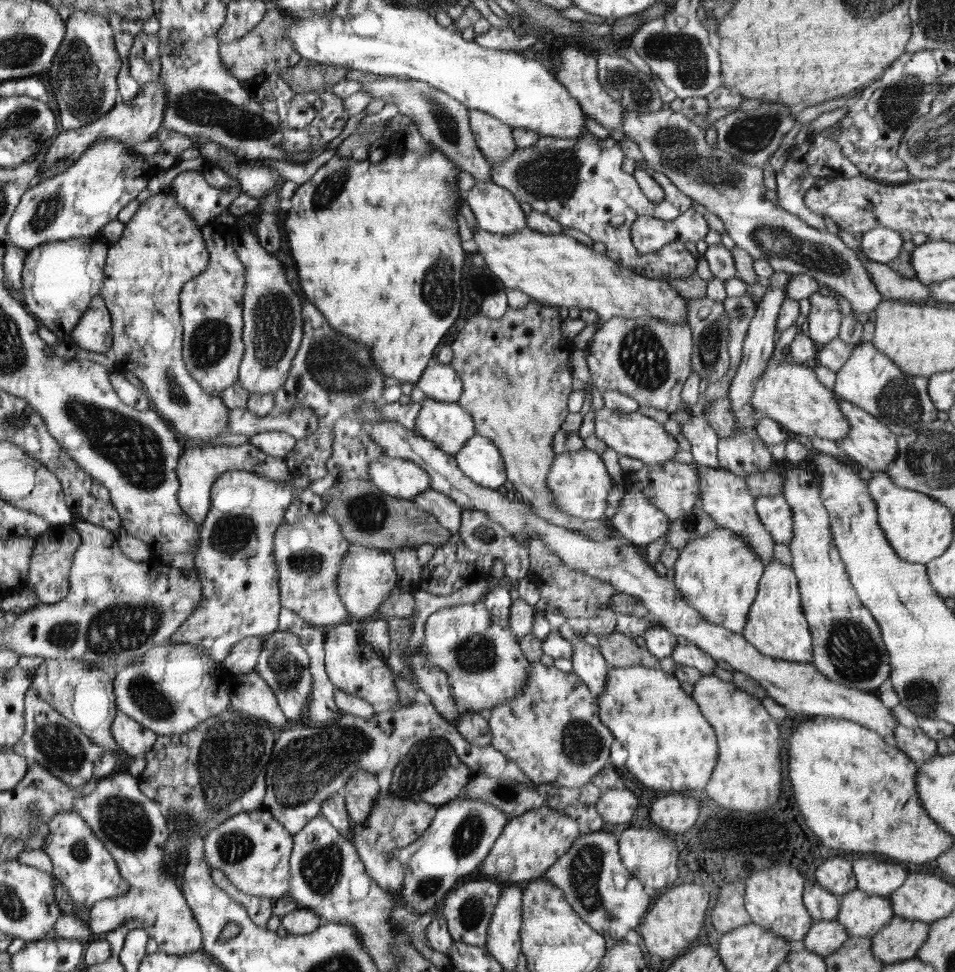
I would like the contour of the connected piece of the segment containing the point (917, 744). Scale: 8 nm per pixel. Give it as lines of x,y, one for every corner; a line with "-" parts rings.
898,723
894,727
891,742
905,752
918,767
921,767
925,760
938,755
937,742
929,738
921,729
912,730

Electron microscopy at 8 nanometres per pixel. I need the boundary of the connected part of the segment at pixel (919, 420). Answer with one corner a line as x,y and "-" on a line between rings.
860,340
852,349
845,366
836,373
833,392
841,399
871,412
871,415
896,435
909,435
936,420
937,408
928,392
928,377
908,375
870,341

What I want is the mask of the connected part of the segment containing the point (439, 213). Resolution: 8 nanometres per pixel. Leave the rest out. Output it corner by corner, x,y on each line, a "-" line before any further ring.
430,142
426,152
402,152
394,150
394,156
386,157
379,163
373,164
368,160
358,161
350,157
339,157
334,155
314,176
302,185
298,185
294,195
290,199
290,208
283,216
282,227
286,233
286,244
292,253
292,260
296,262
296,274
298,274
298,284
302,295
307,302
320,311
334,330
341,332
344,336
349,336
352,340
370,346
372,361
378,365
378,371
388,377
396,378
401,384
416,384
419,382
420,374
424,374
430,358
434,356
438,342
444,338
448,328
458,320
460,314
460,304
462,304
462,273
466,261
466,253
460,240
460,228
456,216
458,216
458,197
464,194
459,192
462,188
462,170
457,168
449,156
446,156
440,149
436,149

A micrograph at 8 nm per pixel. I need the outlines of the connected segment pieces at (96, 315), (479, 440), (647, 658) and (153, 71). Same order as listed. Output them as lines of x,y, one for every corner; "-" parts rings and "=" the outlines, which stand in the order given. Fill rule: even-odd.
100,293
94,296
89,311
82,316
80,323
74,327
72,338
81,349
105,355
110,354
114,343
112,314
104,304
=
471,436
455,456
461,471
484,488
497,490
507,480
502,455
488,437
=
614,632
599,638
599,650
610,666
622,668
634,666
659,667
659,659
649,652
647,647
640,647
633,639
621,632
=
137,33
128,51
130,76
141,85
154,82
161,71
158,34

